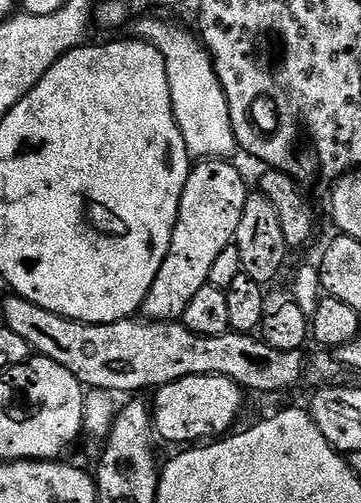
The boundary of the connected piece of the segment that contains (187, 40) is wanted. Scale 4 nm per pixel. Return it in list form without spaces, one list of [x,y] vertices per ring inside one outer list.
[[[145,20],[138,26],[136,35],[148,40],[163,54],[167,78],[171,86],[173,117],[183,134],[190,157],[202,160],[227,160],[238,155],[235,130],[231,126],[229,103],[223,86],[213,68],[213,57],[192,31],[177,24],[164,24],[161,20]]]

